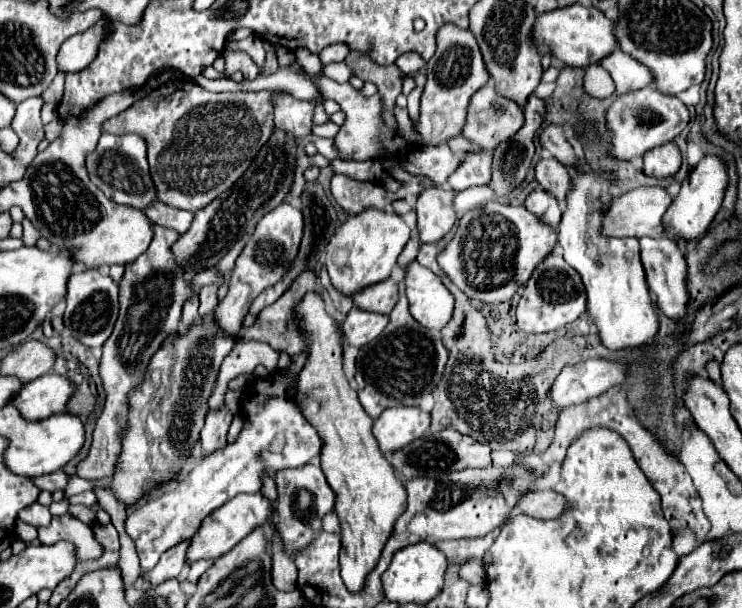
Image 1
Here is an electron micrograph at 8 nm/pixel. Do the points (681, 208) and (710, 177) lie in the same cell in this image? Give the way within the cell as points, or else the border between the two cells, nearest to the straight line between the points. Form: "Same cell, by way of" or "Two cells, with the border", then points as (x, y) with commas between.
Same cell, by way of (709, 179)

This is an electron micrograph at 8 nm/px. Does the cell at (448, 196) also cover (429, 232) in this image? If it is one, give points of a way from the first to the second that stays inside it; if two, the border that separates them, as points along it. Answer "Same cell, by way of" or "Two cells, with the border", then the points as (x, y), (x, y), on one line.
Same cell, by way of (434, 195)

